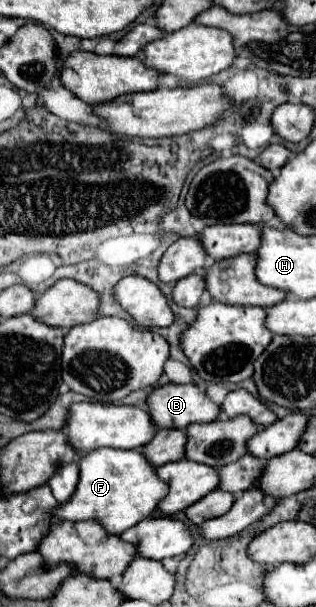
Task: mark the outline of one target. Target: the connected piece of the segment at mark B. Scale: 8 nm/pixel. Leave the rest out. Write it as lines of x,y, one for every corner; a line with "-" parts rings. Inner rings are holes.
166,384
156,388
148,396
148,410
156,426
160,428
186,428
194,422
212,422
220,416
220,406
208,398
196,384

